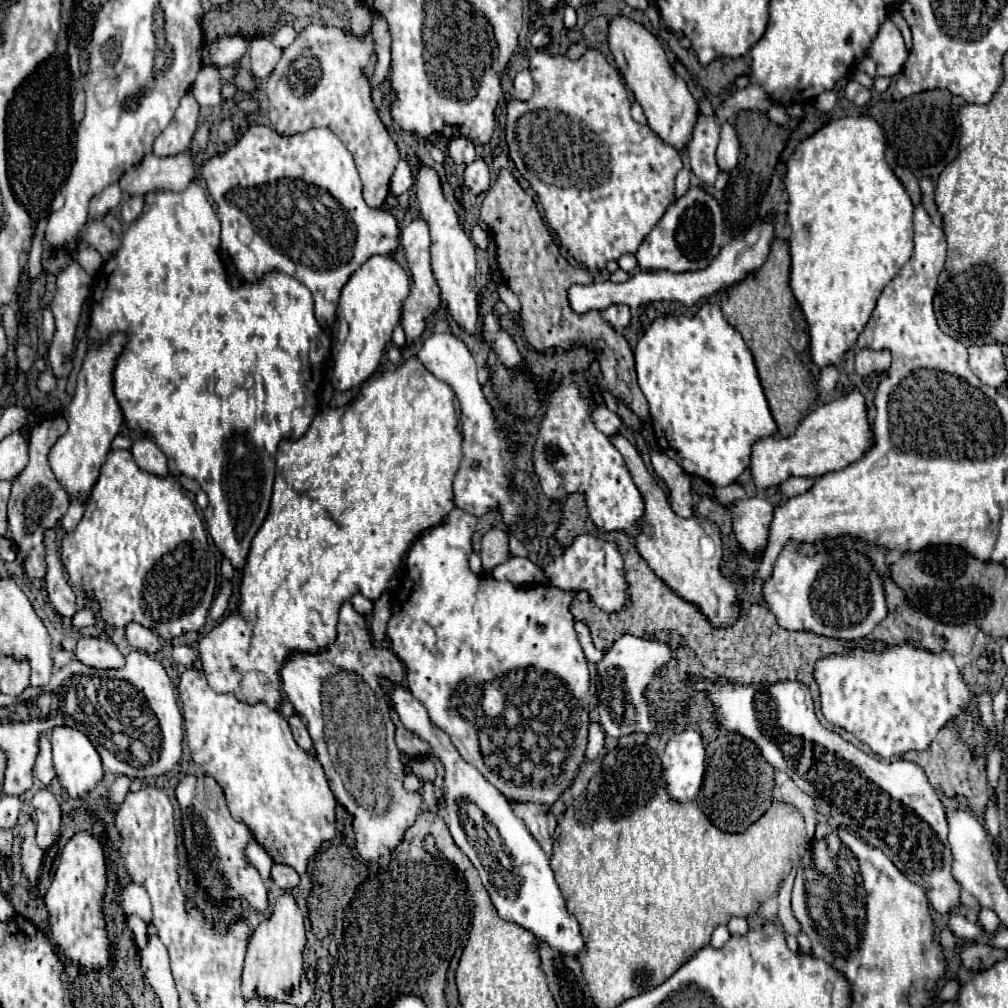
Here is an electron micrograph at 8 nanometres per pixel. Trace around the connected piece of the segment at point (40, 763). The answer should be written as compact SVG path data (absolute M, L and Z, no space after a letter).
M48 733L40 735L40 751L38 751L38 755L36 755L34 775L36 775L44 785L50 785L50 781L52 781L54 775L56 775L54 765L52 765L52 749L50 749Z

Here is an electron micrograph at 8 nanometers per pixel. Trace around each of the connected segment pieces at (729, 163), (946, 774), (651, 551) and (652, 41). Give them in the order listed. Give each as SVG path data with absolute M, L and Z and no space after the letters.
M726 121L722 125L722 131L720 131L720 145L716 149L716 159L718 159L718 165L720 169L724 171L732 171L738 163L738 143L736 143L736 131L734 127Z
M954 721L946 723L936 739L930 743L930 747L926 751L910 751L906 753L906 759L918 763L920 767L924 767L930 783L936 787L936 789L942 789L948 797L954 797L954 795L964 795L968 799L968 805L972 809L974 815L978 817L984 817L984 811L986 811L986 803L990 799L996 801L996 795L994 795L994 789L990 787L988 783L988 775L986 775L986 757L984 755L972 755L972 751L968 749L968 745L960 739L958 735L958 727Z
M616 433L610 437L610 441L622 453L626 467L632 475L632 481L636 483L644 499L644 519L640 521L640 531L632 537L636 551L646 559L650 569L666 585L670 585L682 599L698 605L700 611L708 617L708 621L714 627L732 625L740 615L740 609L736 603L742 599L742 587L734 581L728 581L720 571L726 551L722 547L718 527L704 517L696 517L696 515L688 519L678 517L670 509L670 503L664 491L660 489L656 479L648 473L640 453L628 441L628 437L622 433Z
M616 15L608 21L608 47L626 81L626 87L632 89L634 99L642 105L652 131L678 151L684 149L698 117L698 105L690 95L684 79L674 73L658 39L644 25L632 21L630 17Z

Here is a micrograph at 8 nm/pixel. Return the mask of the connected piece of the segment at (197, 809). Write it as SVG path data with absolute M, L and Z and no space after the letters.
M184 775L176 785L176 799L182 811L182 841L188 855L188 869L212 905L222 907L228 899L244 899L256 913L268 909L268 889L254 865L246 861L246 845L254 841L252 831L228 811L224 791L210 775Z

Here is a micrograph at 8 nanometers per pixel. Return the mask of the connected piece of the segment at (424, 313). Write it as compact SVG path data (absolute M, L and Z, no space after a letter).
M414 219L408 227L402 229L400 241L402 241L402 247L406 251L408 269L410 269L410 275L412 275L412 291L410 291L410 297L406 299L404 311L402 311L402 327L404 327L404 333L406 333L406 343L416 345L420 341L420 337L424 335L424 331L426 331L426 319L434 311L438 311L438 307L440 307L440 287L438 287L434 271L432 271L430 235L428 235L426 221Z

